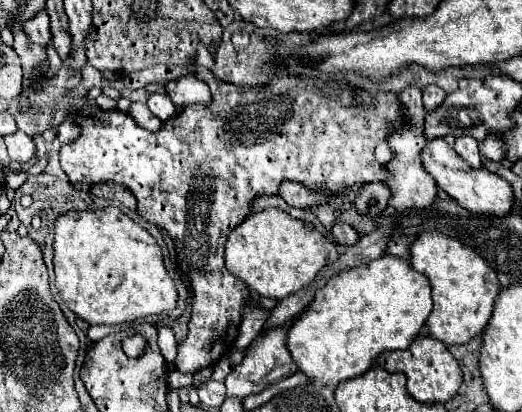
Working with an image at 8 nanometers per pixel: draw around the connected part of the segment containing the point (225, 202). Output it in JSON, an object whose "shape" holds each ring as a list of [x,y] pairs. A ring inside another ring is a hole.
{"shape":[[[200,53],[196,63],[198,77],[204,79],[212,89],[214,101],[210,107],[184,107],[174,119],[168,119],[160,131],[150,133],[138,127],[124,111],[102,111],[96,101],[90,101],[88,97],[76,97],[70,101],[68,119],[80,127],[80,135],[76,141],[60,149],[60,165],[70,181],[82,181],[88,185],[98,181],[114,181],[124,185],[138,201],[138,215],[158,225],[172,237],[178,253],[178,267],[186,271],[194,289],[192,319],[188,325],[190,331],[186,341],[178,345],[178,355],[174,361],[174,367],[180,373],[194,373],[200,367],[218,363],[218,359],[232,347],[232,341],[238,335],[244,295],[248,299],[250,293],[242,279],[230,275],[226,269],[224,245],[230,231],[250,213],[252,199],[264,193],[274,195],[282,181],[296,181],[310,191],[322,191],[326,187],[330,191],[326,201],[334,199],[344,187],[384,181],[390,177],[390,171],[386,171],[374,159],[374,147],[380,141],[386,141],[386,135],[398,127],[398,115],[402,115],[396,93],[372,95],[366,91],[354,91],[350,87],[326,85],[318,79],[298,79],[286,75],[284,71],[280,71],[268,87],[242,91],[240,87],[214,79]],[[234,129],[254,129],[254,139],[246,141],[236,137]]]}

